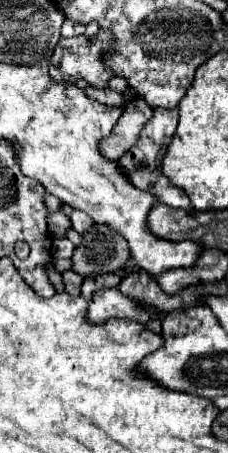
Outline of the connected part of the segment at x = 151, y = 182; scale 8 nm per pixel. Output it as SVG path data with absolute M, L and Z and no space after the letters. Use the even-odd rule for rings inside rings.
M154 109L154 117L144 125L136 145L128 153L122 155L120 165L122 165L124 173L130 175L130 183L136 185L138 189L144 189L144 191L156 195L162 203L172 205L176 209L194 211L188 195L182 193L182 189L178 189L176 185L172 185L172 181L162 173L162 157L166 155L166 149L168 149L168 145L172 141L176 125L178 125L178 111L176 109Z

